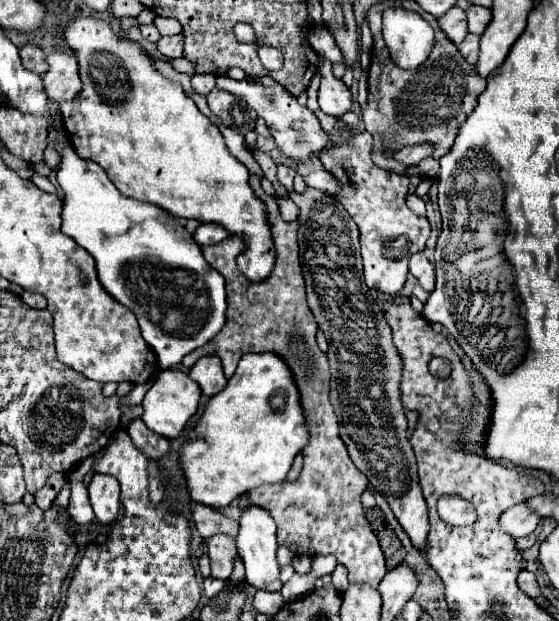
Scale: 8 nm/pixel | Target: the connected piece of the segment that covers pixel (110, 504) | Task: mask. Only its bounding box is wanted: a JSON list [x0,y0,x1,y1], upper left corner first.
[88,473,120,525]

